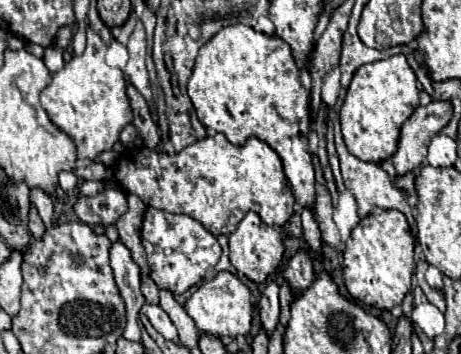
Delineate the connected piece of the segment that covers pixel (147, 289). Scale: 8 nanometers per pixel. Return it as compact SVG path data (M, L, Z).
M142 276L142 294L146 296L146 302L158 304L158 286L150 276Z

